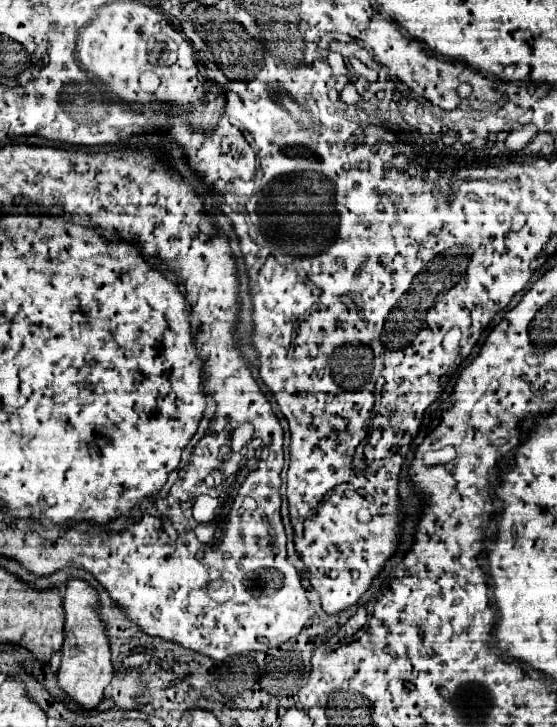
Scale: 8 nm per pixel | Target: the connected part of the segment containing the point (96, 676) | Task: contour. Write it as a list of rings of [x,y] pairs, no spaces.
[[[71,580],[65,586],[65,644],[57,684],[81,710],[95,710],[103,698],[103,690],[113,678],[113,664],[105,626],[99,620],[97,592],[83,580]]]

